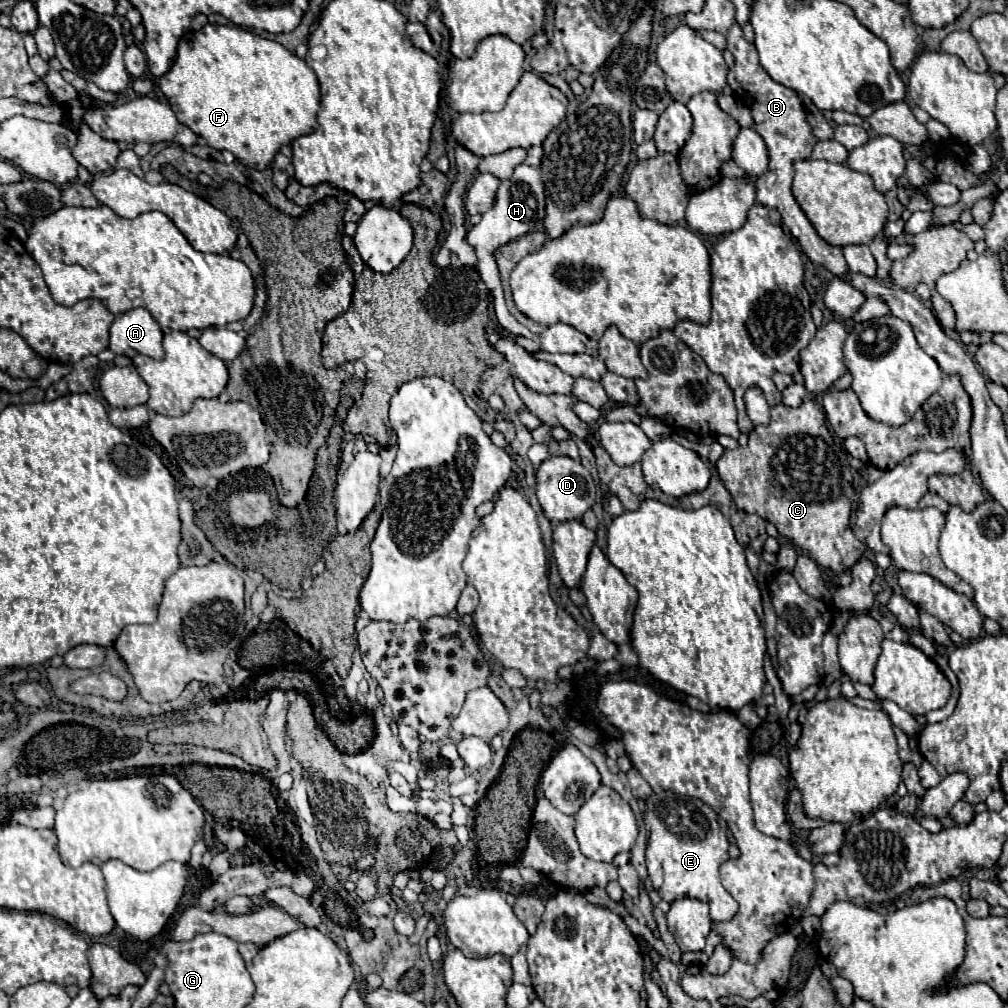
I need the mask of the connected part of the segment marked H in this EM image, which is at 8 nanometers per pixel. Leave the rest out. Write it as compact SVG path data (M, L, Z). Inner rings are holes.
M519 164L513 172L513 176L509 180L503 180L499 190L497 190L497 198L495 204L481 216L481 222L475 224L471 228L471 232L467 234L467 242L475 248L477 258L479 258L478 272L485 282L485 286L489 288L489 292L493 294L495 300L495 314L499 324L513 336L525 336L525 338L533 338L533 334L529 332L529 328L525 328L523 324L519 324L511 312L505 306L503 300L503 288L501 288L500 273L497 263L493 256L493 248L499 248L501 244L507 244L511 240L521 238L527 232L533 232L535 228L541 228L545 220L545 186L541 180L541 172L537 168L531 168L527 164Z

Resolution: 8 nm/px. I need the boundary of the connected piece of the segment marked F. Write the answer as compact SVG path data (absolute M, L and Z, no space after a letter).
M207 24L207 26L203 26L203 28L197 30L197 32L187 32L187 34L179 40L177 56L175 56L175 60L173 60L173 66L159 78L157 84L159 84L161 92L165 94L171 110L175 112L175 116L177 116L177 120L179 120L181 124L189 126L197 136L203 136L211 148L215 148L215 150L229 150L241 164L253 166L253 168L257 168L257 170L265 170L265 168L273 162L273 158L275 158L275 154L279 152L281 146L291 144L293 138L303 136L303 134L309 134L309 132L313 132L313 130L317 128L317 118L315 118L315 114L317 114L317 110L319 110L319 82L317 82L315 72L313 72L301 58L297 58L293 52L289 52L285 46L281 46L279 42L261 38L261 36L257 36L257 34L251 34L251 32L243 30L243 28L239 28L239 26L211 26L211 24Z

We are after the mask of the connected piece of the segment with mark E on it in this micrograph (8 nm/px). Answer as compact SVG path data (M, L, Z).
M669 790L647 798L643 816L649 832L645 860L649 880L657 894L667 902L685 896L707 902L713 922L729 922L737 914L739 906L723 888L719 874L719 866L729 860L727 822L719 818L717 812L705 802Z

